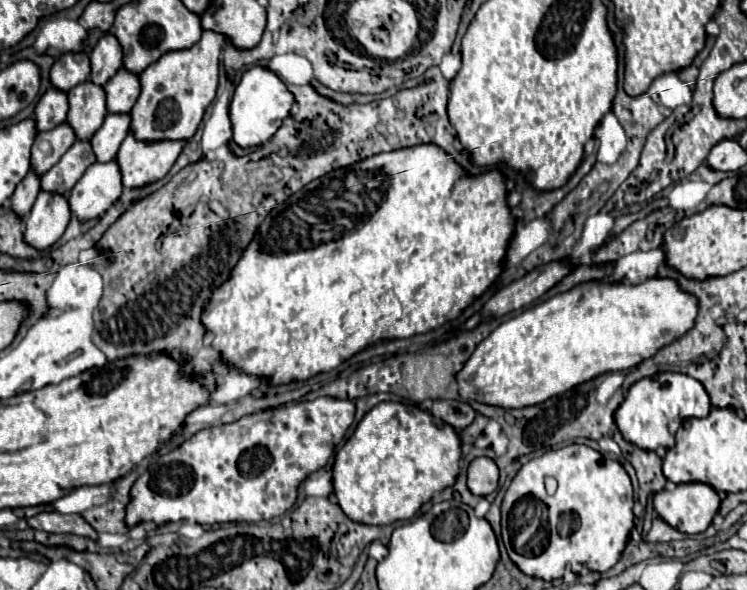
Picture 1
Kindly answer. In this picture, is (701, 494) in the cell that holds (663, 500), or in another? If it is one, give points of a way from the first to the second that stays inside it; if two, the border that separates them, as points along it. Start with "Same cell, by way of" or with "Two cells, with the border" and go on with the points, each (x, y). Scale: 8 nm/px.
Same cell, by way of (674, 495)

